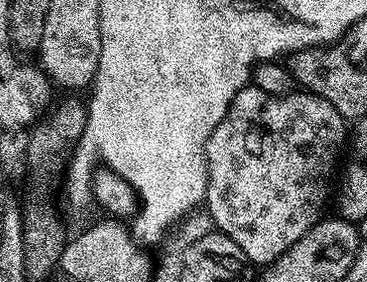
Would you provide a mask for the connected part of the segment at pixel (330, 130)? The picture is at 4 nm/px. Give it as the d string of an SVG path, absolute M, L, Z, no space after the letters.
M249 85L243 87L234 97L226 117L222 117L222 121L214 129L204 154L208 166L206 208L208 207L209 217L216 222L215 230L221 235L230 237L230 241L234 241L234 245L238 245L238 249L242 249L242 253L249 264L256 265L256 263L260 263L259 265L267 265L273 263L279 255L286 253L286 249L290 249L290 245L294 245L294 241L298 241L315 223L320 222L325 214L324 202L328 199L328 182L332 179L332 170L336 167L336 158L339 155L341 158L346 147L344 126L346 126L344 116L338 113L338 109L334 109L334 105L330 105L330 101L326 101L320 95L311 94L303 89L293 90L289 95L271 95L256 86Z

